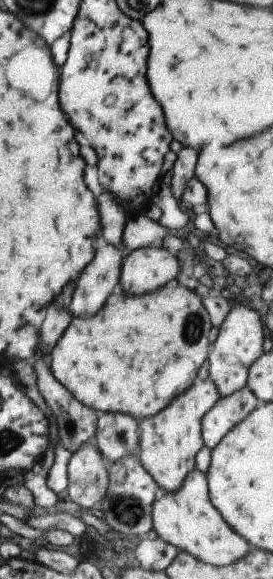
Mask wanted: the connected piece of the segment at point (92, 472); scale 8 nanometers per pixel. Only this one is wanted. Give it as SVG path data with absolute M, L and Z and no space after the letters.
M94 440L83 442L67 462L69 498L81 508L96 508L108 482L108 466L102 464Z

